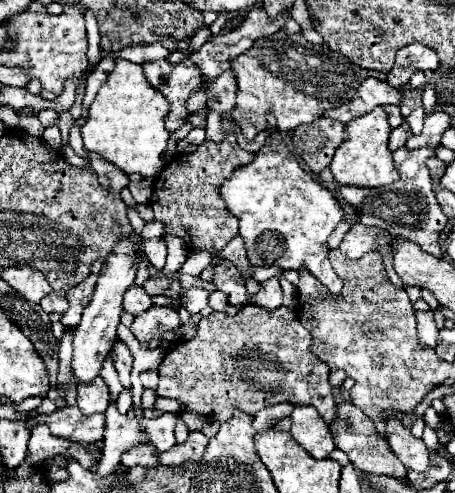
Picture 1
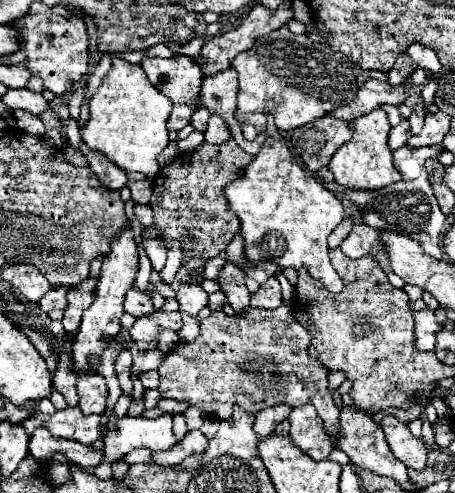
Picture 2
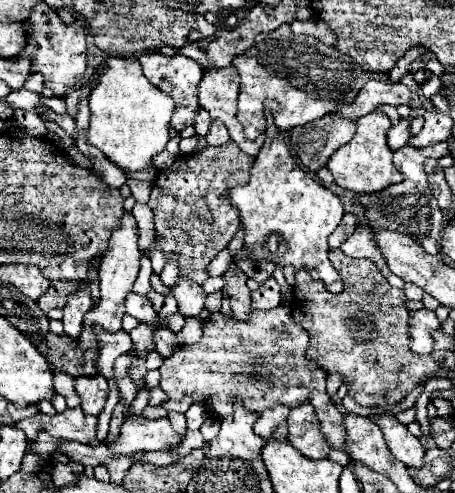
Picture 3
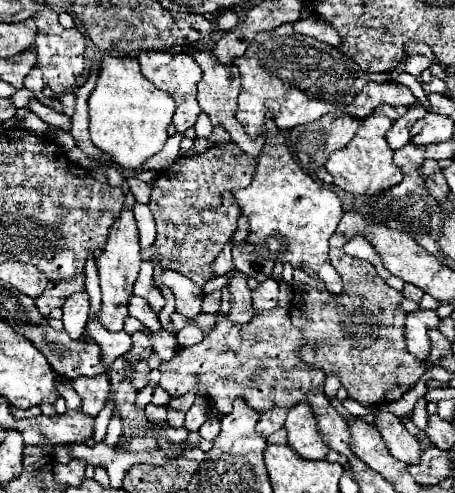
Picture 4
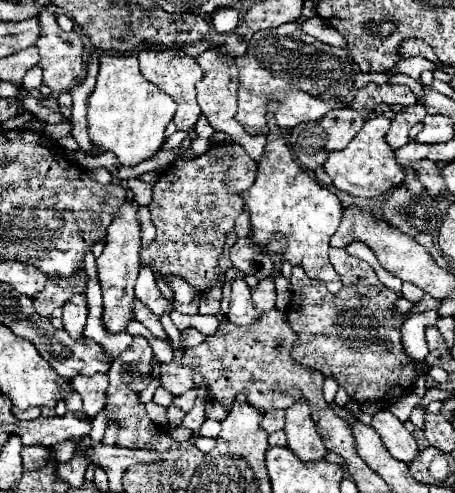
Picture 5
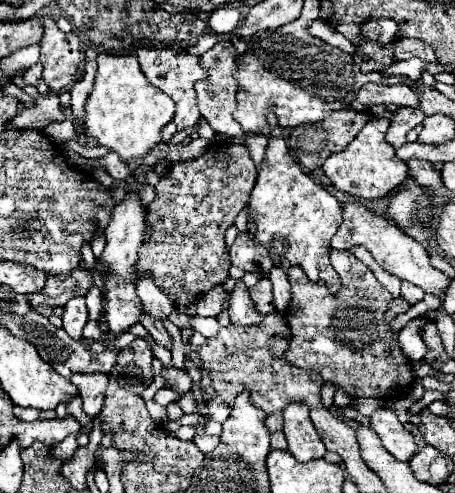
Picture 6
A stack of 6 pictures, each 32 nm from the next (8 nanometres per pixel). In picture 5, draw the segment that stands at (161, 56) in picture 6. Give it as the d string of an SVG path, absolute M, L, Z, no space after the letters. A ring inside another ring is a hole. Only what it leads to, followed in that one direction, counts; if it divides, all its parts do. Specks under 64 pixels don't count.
M142 50L138 54L138 60L140 60L140 70L142 74L152 82L156 84L160 90L164 90L168 96L174 98L174 102L178 104L178 110L174 114L174 124L178 130L190 130L198 116L200 116L200 108L198 108L198 102L196 102L196 88L194 84L198 80L202 80L202 72L200 72L200 66L196 64L196 58L192 56L176 56L174 50L160 50L160 52L150 52L150 50Z

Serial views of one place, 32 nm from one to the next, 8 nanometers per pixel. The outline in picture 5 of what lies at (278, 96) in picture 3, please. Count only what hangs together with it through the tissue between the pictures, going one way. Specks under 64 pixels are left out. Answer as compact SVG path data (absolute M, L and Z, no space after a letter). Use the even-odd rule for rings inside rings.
M282 24L272 30L256 32L252 36L252 44L248 44L248 50L244 56L234 60L238 66L238 78L240 78L240 90L238 90L238 112L236 120L244 126L248 134L264 134L264 116L268 110L276 114L280 128L294 128L302 122L314 122L320 120L324 114L336 108L348 108L360 88L364 88L368 82L386 84L390 74L366 74L356 68L356 62L342 50L328 46L304 32L298 30L298 24Z

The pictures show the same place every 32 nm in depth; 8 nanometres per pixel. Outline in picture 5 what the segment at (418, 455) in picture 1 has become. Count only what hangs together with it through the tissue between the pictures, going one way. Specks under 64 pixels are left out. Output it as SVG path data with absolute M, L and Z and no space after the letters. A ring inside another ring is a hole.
M378 410L372 418L372 428L380 434L384 446L396 460L410 464L420 454L414 436L390 410Z

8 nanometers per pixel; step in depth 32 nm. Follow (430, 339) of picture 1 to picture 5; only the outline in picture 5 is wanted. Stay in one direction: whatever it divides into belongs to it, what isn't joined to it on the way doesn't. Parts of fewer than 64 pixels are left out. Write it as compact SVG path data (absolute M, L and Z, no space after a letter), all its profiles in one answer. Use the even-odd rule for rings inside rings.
M428 310L422 314L412 314L404 324L404 350L418 362L428 356L428 342L426 342L426 328L436 326L438 314L435 310Z

